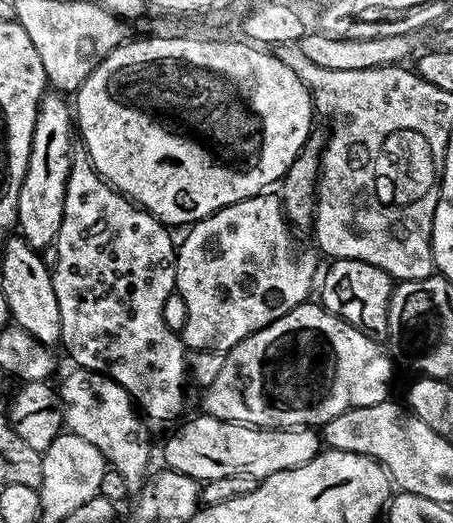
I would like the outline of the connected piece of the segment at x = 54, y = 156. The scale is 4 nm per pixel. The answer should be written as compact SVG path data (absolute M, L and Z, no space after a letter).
M47 94L39 104L37 122L33 130L33 146L29 154L29 166L21 182L21 194L17 202L17 228L27 239L29 246L37 250L54 245L63 221L65 206L65 182L71 165L71 136L73 140L73 112L62 95Z

